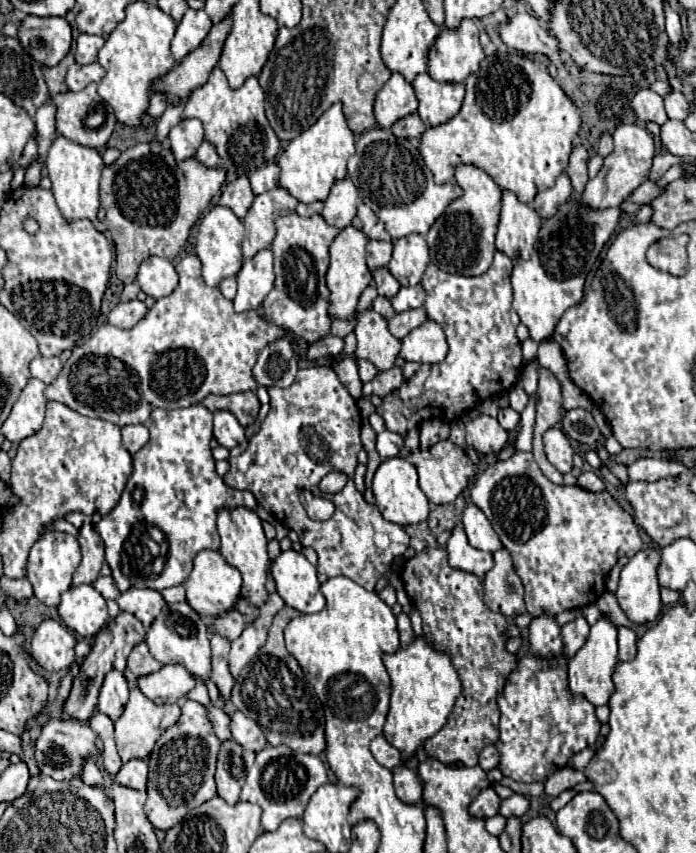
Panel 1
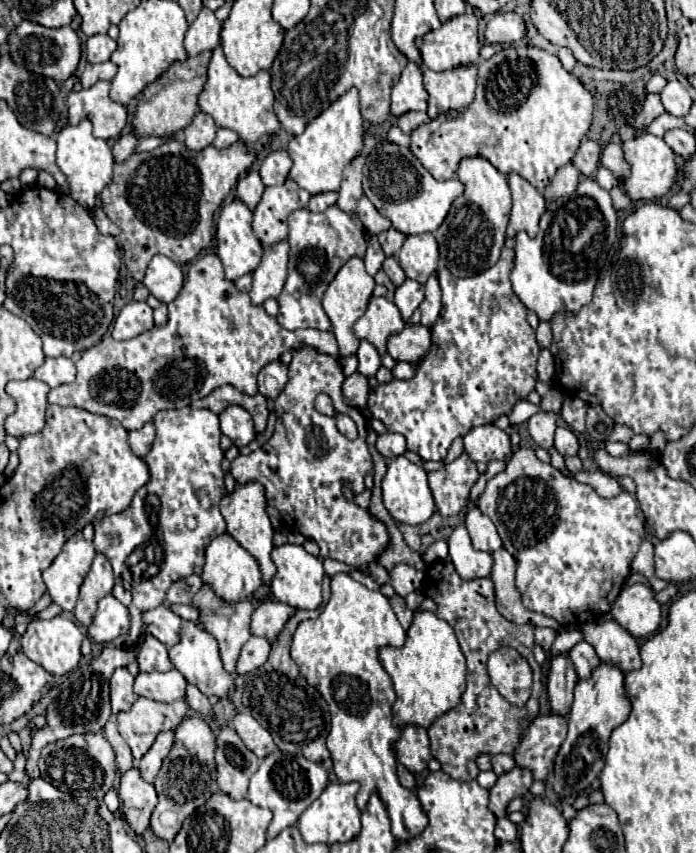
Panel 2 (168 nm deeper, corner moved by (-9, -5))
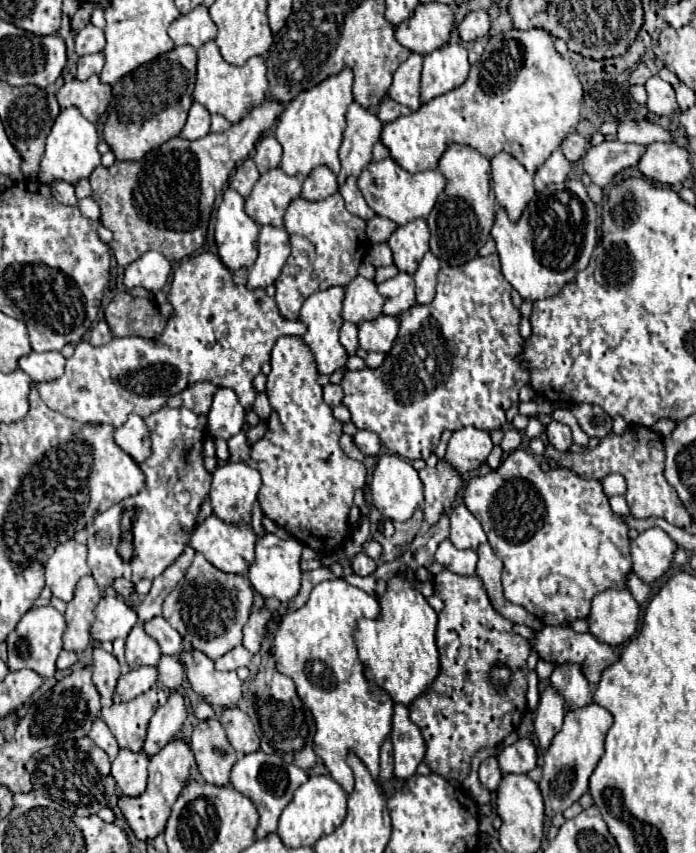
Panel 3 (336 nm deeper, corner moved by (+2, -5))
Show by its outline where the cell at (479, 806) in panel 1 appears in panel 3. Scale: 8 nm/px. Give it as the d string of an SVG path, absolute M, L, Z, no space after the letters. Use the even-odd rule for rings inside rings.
M519 739L517 743L505 747L497 759L503 775L527 775L537 765L537 751L529 739Z

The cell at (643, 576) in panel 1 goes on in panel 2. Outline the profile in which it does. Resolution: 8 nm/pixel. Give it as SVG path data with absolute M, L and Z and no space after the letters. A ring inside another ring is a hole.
M642 583L624 587L612 603L610 615L616 623L620 623L620 627L624 627L632 637L638 639L652 635L662 621L660 603L654 599L654 593Z

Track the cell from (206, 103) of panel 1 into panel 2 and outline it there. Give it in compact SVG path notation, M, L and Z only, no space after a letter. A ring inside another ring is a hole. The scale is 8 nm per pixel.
M216 47L212 51L212 61L210 61L210 67L208 67L208 79L202 87L198 105L200 105L200 111L214 117L218 127L234 129L240 135L240 139L250 149L254 149L258 153L258 157L264 155L264 151L266 151L264 145L270 141L270 137L280 131L280 123L278 123L276 113L272 109L274 95L272 95L272 87L270 87L270 73L268 71L258 71L252 77L238 75L228 65L228 61L224 59L222 47Z

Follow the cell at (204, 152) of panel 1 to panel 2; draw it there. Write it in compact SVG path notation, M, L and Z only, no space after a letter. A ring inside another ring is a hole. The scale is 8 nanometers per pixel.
M220 127L220 129L218 129L218 135L216 135L216 139L214 139L214 147L222 149L222 147L228 147L228 145L232 145L232 143L236 143L236 141L238 141L236 131L228 131L228 129Z

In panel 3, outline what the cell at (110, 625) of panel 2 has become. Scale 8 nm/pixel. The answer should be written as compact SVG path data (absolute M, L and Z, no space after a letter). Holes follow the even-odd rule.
M105 595L95 607L91 639L103 643L127 637L127 633L135 627L135 623L137 623L137 613L133 609L129 609L119 597Z

